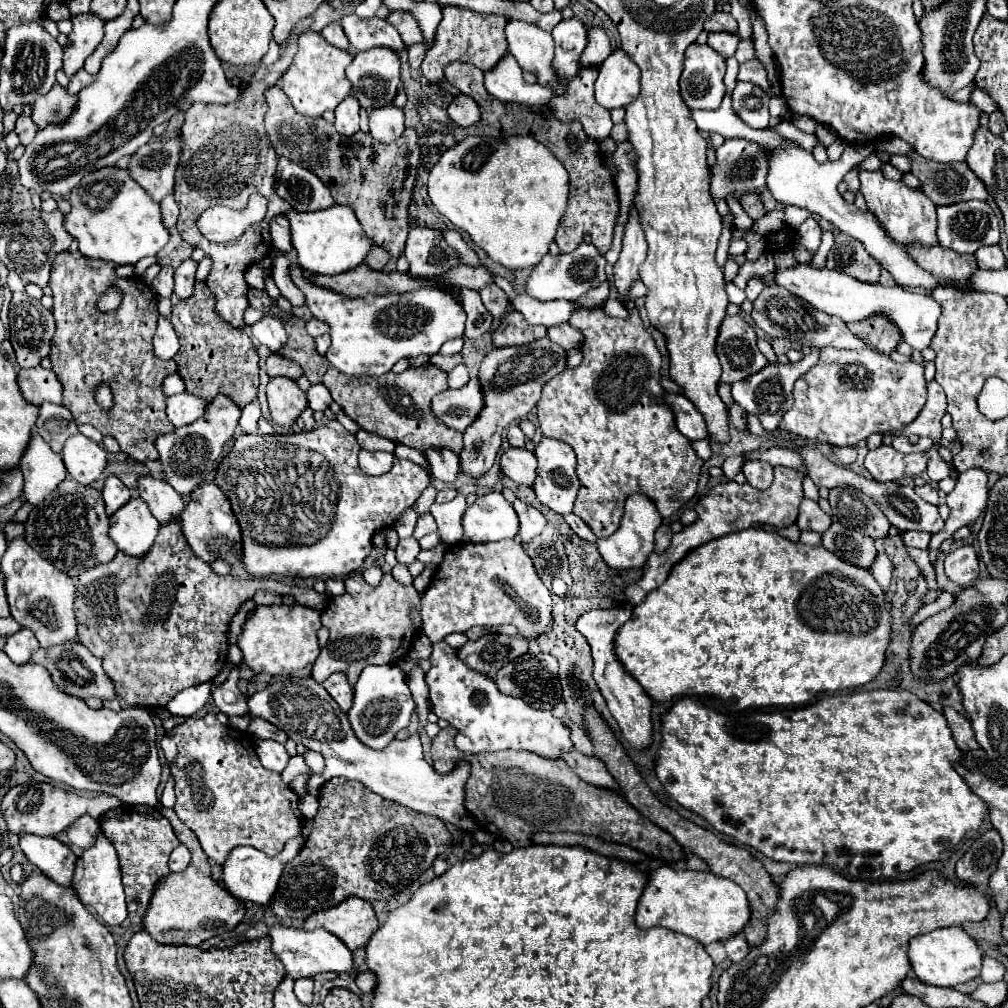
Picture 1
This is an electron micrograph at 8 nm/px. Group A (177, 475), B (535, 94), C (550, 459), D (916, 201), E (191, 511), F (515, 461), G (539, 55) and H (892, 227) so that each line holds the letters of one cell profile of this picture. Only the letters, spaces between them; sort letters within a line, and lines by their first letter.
A
B
C
D H
E
F
G

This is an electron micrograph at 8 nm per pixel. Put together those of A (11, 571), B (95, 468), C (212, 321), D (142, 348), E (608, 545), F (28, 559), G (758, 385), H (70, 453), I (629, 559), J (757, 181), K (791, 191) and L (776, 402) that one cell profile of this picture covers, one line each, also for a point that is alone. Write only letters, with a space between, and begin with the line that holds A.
A F
B H
C
D
E I
G L
J
K

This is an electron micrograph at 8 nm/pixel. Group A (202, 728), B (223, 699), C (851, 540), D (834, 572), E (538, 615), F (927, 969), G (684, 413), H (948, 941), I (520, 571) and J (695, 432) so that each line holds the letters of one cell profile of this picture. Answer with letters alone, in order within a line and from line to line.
A
B
C
D
E I
F H
G J

